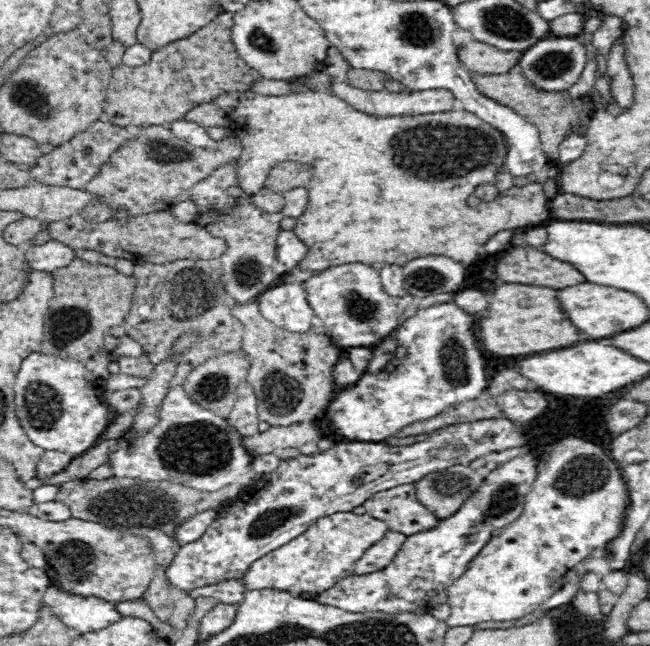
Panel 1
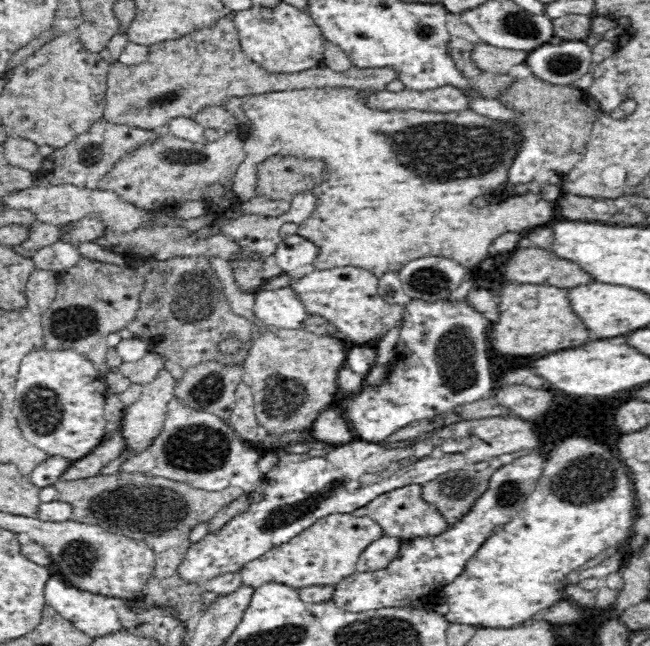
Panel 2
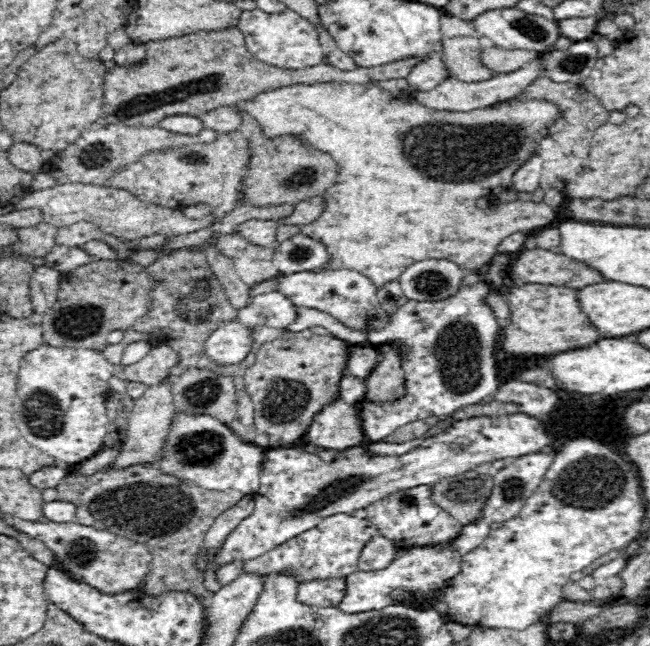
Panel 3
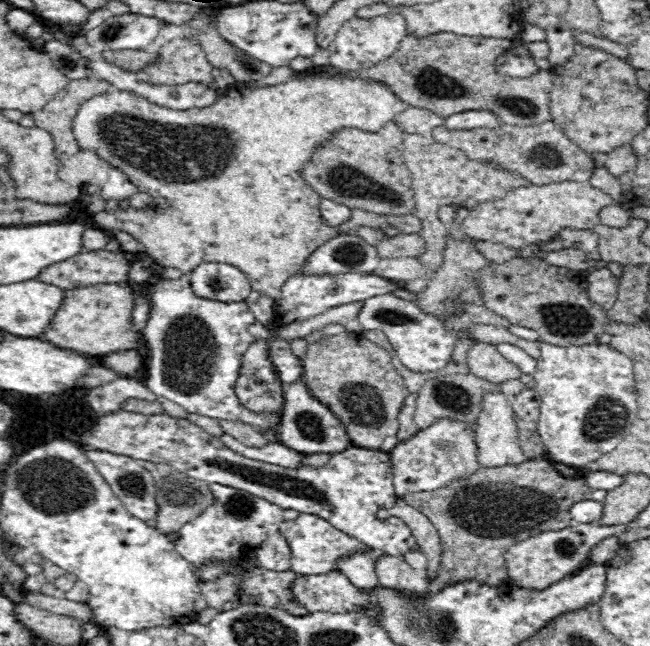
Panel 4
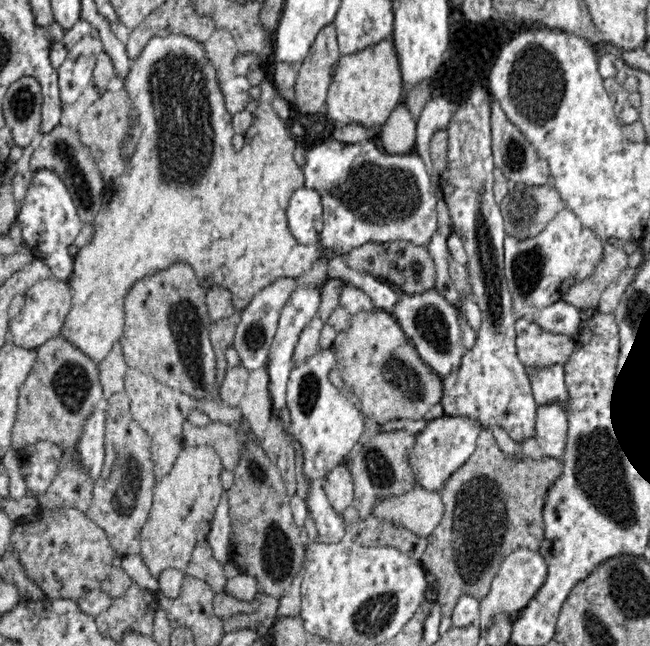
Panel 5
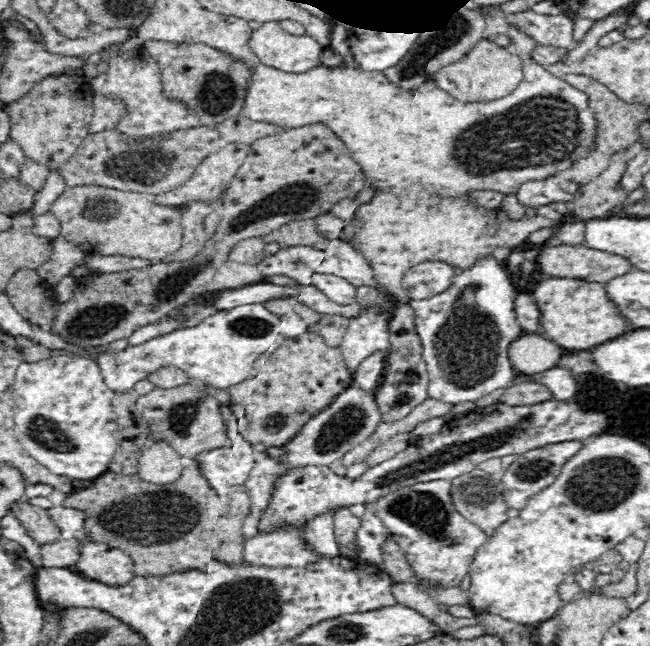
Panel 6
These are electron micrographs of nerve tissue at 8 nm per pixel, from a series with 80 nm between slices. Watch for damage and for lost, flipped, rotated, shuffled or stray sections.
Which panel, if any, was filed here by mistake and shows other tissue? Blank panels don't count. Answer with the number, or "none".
none

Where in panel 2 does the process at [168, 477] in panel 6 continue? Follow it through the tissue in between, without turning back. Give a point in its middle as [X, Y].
[145, 420]

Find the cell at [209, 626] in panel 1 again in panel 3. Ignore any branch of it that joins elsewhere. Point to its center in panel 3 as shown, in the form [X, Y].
[228, 608]

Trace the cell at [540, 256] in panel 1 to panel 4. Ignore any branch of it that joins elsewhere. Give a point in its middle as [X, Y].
[101, 267]

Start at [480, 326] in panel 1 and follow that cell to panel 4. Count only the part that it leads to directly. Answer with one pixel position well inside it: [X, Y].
[94, 320]

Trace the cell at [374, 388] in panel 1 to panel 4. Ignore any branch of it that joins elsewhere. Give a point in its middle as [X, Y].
[196, 345]

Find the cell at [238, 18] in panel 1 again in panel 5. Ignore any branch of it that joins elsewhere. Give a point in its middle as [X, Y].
[47, 303]

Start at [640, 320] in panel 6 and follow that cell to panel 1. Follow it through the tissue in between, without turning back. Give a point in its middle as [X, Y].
[598, 311]

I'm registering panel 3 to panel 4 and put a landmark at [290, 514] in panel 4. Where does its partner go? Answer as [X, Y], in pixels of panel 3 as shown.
[359, 514]

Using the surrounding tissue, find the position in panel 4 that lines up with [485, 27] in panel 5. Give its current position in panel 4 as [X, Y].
[4, 428]

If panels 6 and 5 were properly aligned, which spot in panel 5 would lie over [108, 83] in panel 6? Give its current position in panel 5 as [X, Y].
[44, 490]

